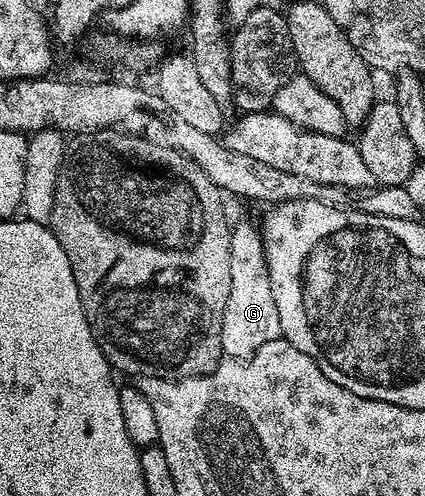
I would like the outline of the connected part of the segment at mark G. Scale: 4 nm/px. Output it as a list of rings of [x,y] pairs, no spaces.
[[[250,222],[233,223],[230,232],[230,251],[232,252],[232,288],[228,292],[228,304],[224,308],[222,321],[222,352],[227,359],[245,360],[254,355],[268,340],[282,337],[280,312],[276,312],[276,296],[272,296],[272,280],[268,276],[266,249],[262,243],[262,231]]]

